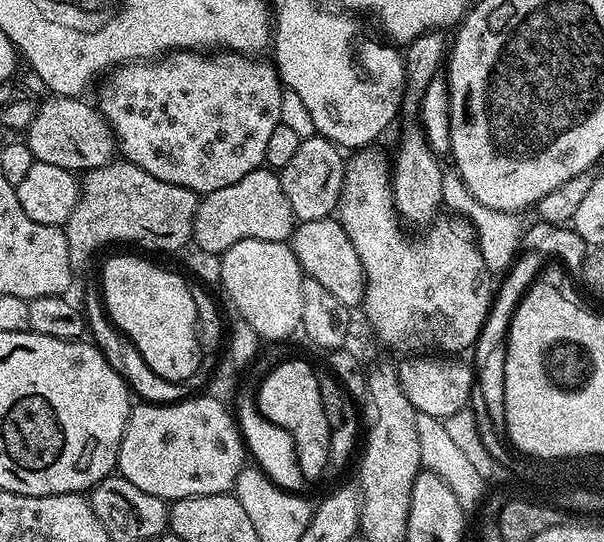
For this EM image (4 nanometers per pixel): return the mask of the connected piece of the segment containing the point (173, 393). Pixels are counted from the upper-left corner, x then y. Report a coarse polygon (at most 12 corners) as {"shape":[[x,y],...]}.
{"shape":[[85,286],[85,324],[95,347],[146,403],[174,403],[182,383],[161,378]]}

